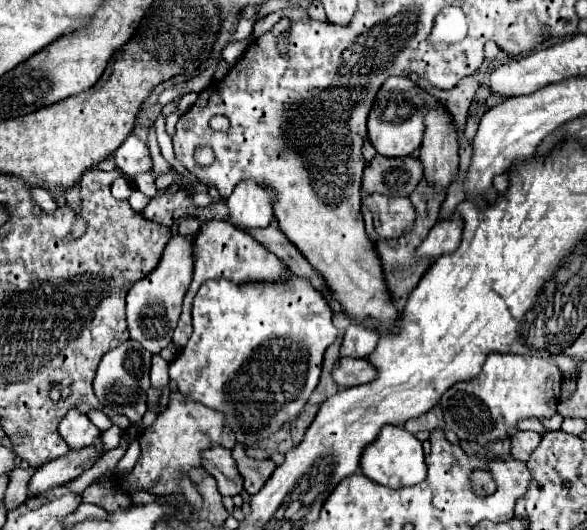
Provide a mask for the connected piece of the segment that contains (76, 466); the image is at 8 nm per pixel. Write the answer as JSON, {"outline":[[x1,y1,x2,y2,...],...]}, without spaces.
{"outline":[[99,437,93,445,87,445,83,449,71,449,67,455,49,461,43,465,29,481,29,491,33,495,43,493,51,487,65,485,73,479,77,479,85,469,89,469,101,455,105,455,107,449,103,447,103,439]]}

